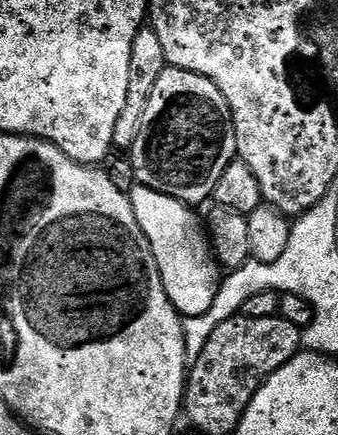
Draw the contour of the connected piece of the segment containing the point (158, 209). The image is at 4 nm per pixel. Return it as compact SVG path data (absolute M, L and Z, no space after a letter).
M135 185L129 191L132 208L141 225L146 226L150 252L158 264L160 283L167 294L169 303L187 319L196 318L208 312L214 297L218 295L219 283L214 282L214 274L206 263L204 255L198 251L198 230L194 214L185 206L185 201L170 198L147 186Z

